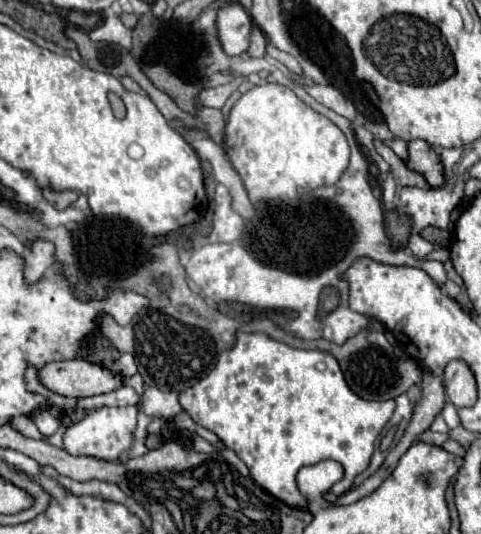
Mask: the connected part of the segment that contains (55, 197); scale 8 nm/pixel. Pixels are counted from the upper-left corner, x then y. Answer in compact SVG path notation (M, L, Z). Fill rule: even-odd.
M43 189L43 195L49 203L53 203L57 209L63 209L63 207L69 207L77 195L71 193L71 191L53 191L53 189Z

